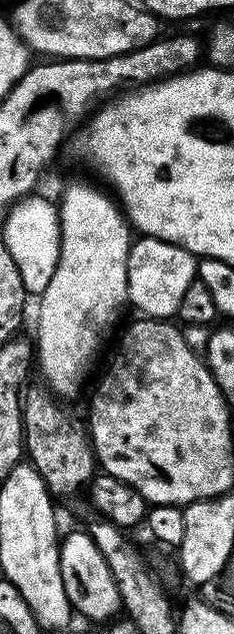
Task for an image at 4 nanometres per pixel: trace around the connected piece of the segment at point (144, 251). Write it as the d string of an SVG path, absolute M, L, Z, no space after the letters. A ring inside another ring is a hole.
M148 236L138 237L129 247L128 254L128 292L131 306L139 308L142 315L158 320L167 320L176 315L179 303L190 284L196 281L198 259L196 255L181 246Z

